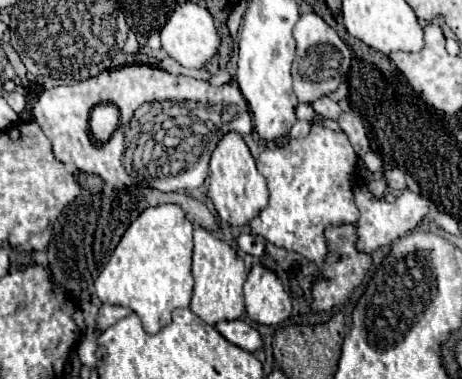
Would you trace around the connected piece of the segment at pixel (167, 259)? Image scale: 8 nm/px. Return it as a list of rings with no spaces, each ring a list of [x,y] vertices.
[[[177,204],[147,208],[131,222],[109,262],[97,276],[97,298],[103,304],[121,304],[135,310],[145,330],[155,334],[171,322],[171,312],[175,308],[189,306],[191,302],[191,254],[193,224],[187,220],[183,208],[179,208]]]

